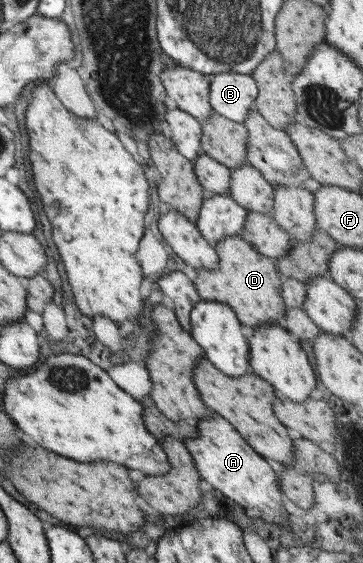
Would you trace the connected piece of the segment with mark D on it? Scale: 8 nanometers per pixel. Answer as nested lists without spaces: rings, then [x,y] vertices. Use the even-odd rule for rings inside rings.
[[[229,235],[219,239],[213,249],[218,258],[215,269],[195,269],[196,277],[192,281],[195,290],[203,301],[215,301],[228,305],[237,319],[249,327],[259,323],[284,321],[286,305],[281,296],[281,281],[275,269],[275,261],[256,253],[239,235]]]

